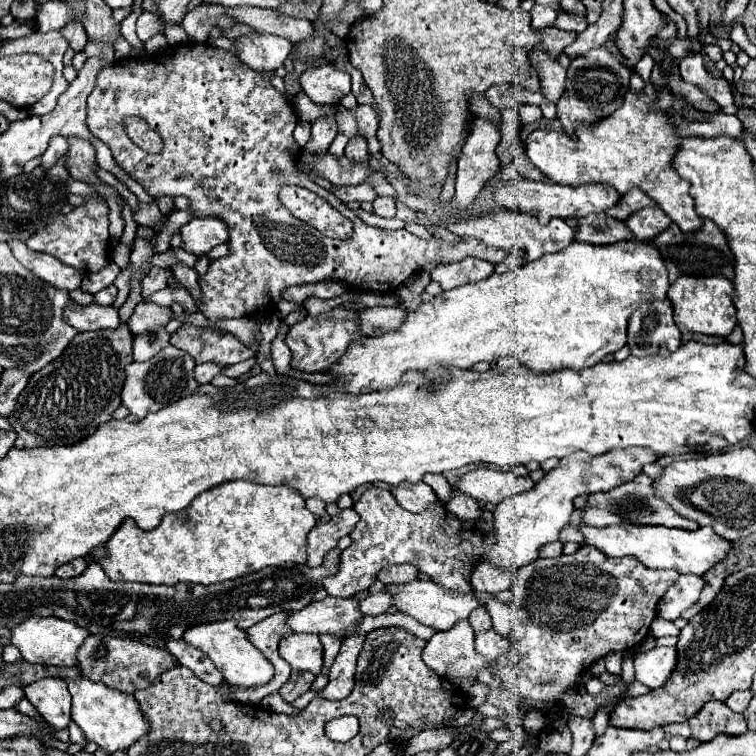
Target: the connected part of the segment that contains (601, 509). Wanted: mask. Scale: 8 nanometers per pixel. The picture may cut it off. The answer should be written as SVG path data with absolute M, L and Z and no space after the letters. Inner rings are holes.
M638 475L634 477L632 481L628 481L626 485L620 485L616 489L610 489L610 491L600 491L600 493L592 493L588 497L588 503L582 507L582 509L576 509L570 517L570 523L562 529L560 533L560 541L566 543L566 541L574 541L574 543L580 543L584 545L584 537L582 533L578 531L578 523L580 519L586 523L586 525L594 525L594 527L606 527L606 525L616 525L616 523L622 523L622 521L630 521L630 523L646 523L646 525L666 525L666 527L680 527L680 529L690 529L694 531L692 527L688 527L688 523L696 523L696 521L690 521L682 515L678 515L668 503L664 503L662 499L658 499L654 495L654 489L652 489L652 479L646 477L646 475Z

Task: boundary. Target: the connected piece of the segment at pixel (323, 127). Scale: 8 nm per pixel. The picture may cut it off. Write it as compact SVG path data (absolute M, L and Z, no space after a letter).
M334 117L314 121L312 123L312 137L310 137L310 141L306 143L306 147L302 151L304 153L324 153L324 151L328 151L328 147L334 141L336 133L338 133L338 127L336 127Z

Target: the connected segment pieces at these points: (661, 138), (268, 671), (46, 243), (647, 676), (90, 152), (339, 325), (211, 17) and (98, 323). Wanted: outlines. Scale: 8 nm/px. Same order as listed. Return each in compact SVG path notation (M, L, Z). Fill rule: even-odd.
M656 65L652 69L650 81L646 82L642 90L643 93L628 91L624 105L610 117L602 119L598 125L578 125L578 141L570 139L564 131L536 129L524 141L524 149L528 159L556 183L608 183L620 195L624 195L628 189L638 187L646 195L650 195L682 231L694 233L702 227L704 219L696 213L694 199L690 199L690 181L682 181L678 177L672 159L680 149L680 143L688 137L730 135L734 139L742 139L744 125L736 115L726 113L704 113L704 119L692 121L688 117L674 117L672 113L656 109L654 101L659 90L654 87L654 81L660 81L664 77L660 71L662 67Z
M218 621L218 623L198 625L198 627L186 629L182 639L192 647L202 649L202 653L210 657L210 661L218 667L218 671L222 673L224 681L230 687L244 687L244 689L258 687L258 685L270 683L274 677L274 665L248 641L246 633L236 627L236 621Z
M84 197L84 203L66 215L56 215L42 231L30 235L26 245L32 251L48 253L62 263L90 275L102 271L110 263L110 233L108 233L108 205L100 197Z
M654 647L634 657L636 679L648 685L650 689L662 687L670 677L674 665L676 665L676 649L672 647Z
M66 137L66 139L68 139L66 169L70 171L70 177L84 181L84 183L86 181L100 183L100 179L94 175L94 165L96 165L94 147L80 137Z
M334 307L318 317L308 315L304 321L296 323L294 327L290 327L288 335L286 335L286 343L292 351L292 369L298 371L306 371L306 373L318 373L318 371L328 371L334 363L340 361L340 357L346 353L346 349L350 347L352 341L364 339L366 335L358 329L358 311L352 309L344 309L344 307Z
M200 5L200 7L192 9L184 17L184 29L186 29L188 37L196 43L204 43L220 15L224 15L224 9L216 7L216 5Z
M70 301L64 311L64 317L76 331L98 331L98 329L116 329L120 325L118 311L114 307L100 307L96 303L88 307L80 307L78 303Z

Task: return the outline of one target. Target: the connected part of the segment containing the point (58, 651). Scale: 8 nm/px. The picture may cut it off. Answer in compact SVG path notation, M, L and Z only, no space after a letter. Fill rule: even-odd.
M34 615L12 629L12 645L18 647L18 651L22 653L22 659L28 663L56 665L56 667L78 667L76 655L78 655L78 649L82 647L82 641L86 641L88 635L90 633L86 633L86 629L82 629L70 621L64 621L58 617Z

